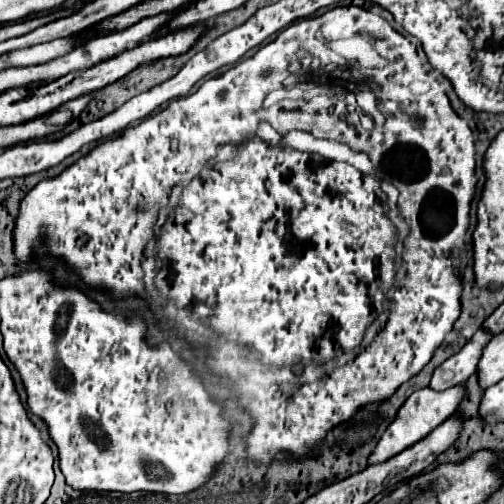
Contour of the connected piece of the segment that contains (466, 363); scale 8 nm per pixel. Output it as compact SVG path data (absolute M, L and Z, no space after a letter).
M480 328L468 342L466 346L450 356L438 370L434 370L434 376L430 380L430 386L436 390L446 390L458 382L468 380L478 366L478 358L482 356L482 350L486 348L486 342L490 342L494 334L486 328Z

